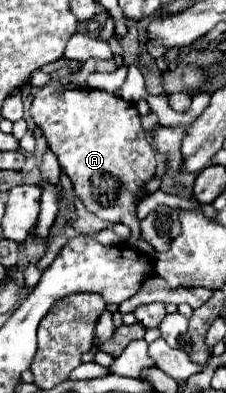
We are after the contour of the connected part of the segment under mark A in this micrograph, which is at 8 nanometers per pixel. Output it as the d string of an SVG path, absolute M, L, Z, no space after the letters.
M44 85L34 97L32 117L36 125L42 127L52 153L58 157L60 167L72 179L74 191L86 209L108 223L128 225L132 229L128 243L136 245L140 237L140 219L136 215L138 197L146 193L148 181L156 175L156 155L154 149L150 149L150 141L146 141L146 131L140 125L140 113L136 105L98 89L56 89L52 85Z

